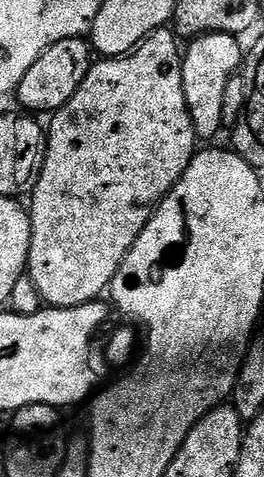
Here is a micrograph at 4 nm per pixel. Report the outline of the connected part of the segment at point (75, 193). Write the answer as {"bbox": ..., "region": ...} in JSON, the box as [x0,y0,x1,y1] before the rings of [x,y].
{"bbox":[26,26,198,308],"region":[[[165,26],[158,29],[157,32],[149,34],[138,47],[133,48],[126,56],[97,59],[93,63],[92,69],[86,74],[82,86],[78,86],[74,98],[70,98],[70,102],[66,102],[66,106],[59,108],[51,117],[52,125],[48,124],[46,128],[43,164],[30,191],[32,237],[30,238],[26,269],[27,279],[29,281],[32,279],[32,284],[36,287],[37,294],[44,299],[45,305],[54,308],[73,308],[82,306],[91,300],[100,300],[103,292],[105,295],[109,291],[114,274],[118,274],[118,266],[122,266],[130,246],[134,246],[138,234],[142,234],[142,230],[148,225],[148,220],[152,217],[156,205],[175,186],[178,178],[182,178],[186,166],[190,166],[193,156],[196,155],[198,137],[192,125],[190,110],[186,106],[186,96],[182,90],[182,66],[180,65],[182,44],[179,42],[181,43],[177,33],[171,27]]]}

